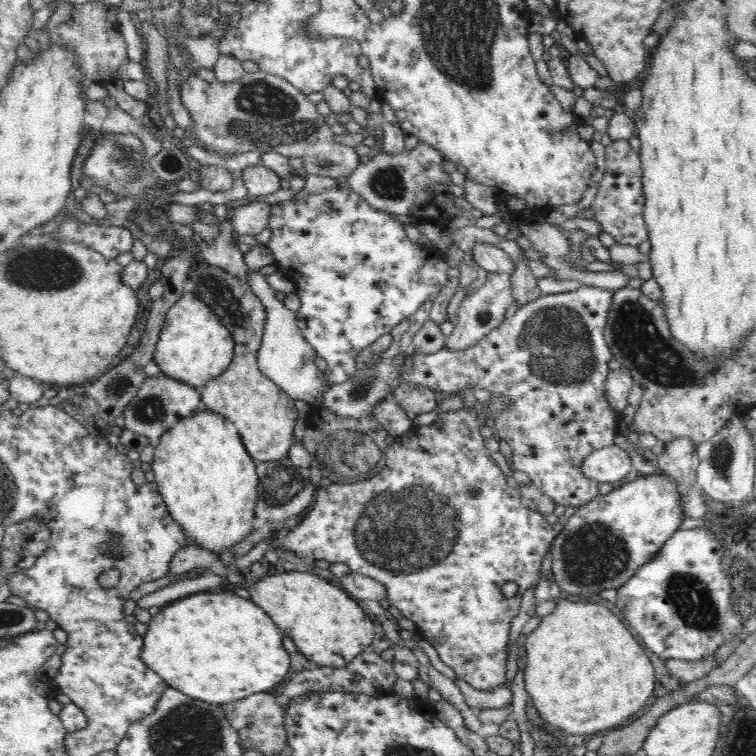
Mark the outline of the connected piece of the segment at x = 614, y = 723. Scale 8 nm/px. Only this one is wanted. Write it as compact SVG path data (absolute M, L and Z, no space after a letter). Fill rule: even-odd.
M558 599L554 612L542 617L542 622L526 638L527 662L525 669L526 690L534 707L548 727L556 727L573 736L605 733L617 728L628 716L637 716L654 690L654 668L644 648L634 640L622 620L592 600L570 602Z

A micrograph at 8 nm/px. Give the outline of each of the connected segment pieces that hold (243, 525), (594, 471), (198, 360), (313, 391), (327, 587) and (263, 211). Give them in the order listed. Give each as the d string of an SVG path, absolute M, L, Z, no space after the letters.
M202 407L198 412L182 419L172 430L168 429L159 438L151 467L155 474L156 486L170 515L184 527L186 535L196 546L222 554L254 530L252 518L255 516L260 477L256 472L256 463L242 443L238 427L228 417L208 412Z
M614 444L599 448L587 456L582 462L582 473L592 480L618 485L632 466L632 453Z
M186 291L166 314L153 360L164 375L201 389L230 366L235 346L232 333L222 325L220 317L196 293Z
M250 271L245 282L250 283L250 290L266 307L266 322L264 322L264 334L262 334L262 344L257 354L258 368L272 382L276 383L290 398L303 401L304 403L314 403L320 392L324 391L324 371L318 368L315 360L316 351L312 345L300 334L296 313L286 308L283 301L276 297L276 291L266 285L266 280L258 272Z
M285 572L274 573L257 580L248 588L250 600L260 606L272 618L282 634L294 642L298 651L304 654L316 667L322 668L344 668L356 656L372 647L375 638L375 625L367 618L361 604L352 600L351 596L344 590L328 580L308 572Z
M254 201L248 206L234 210L231 221L234 230L239 234L260 234L267 227L272 206Z

